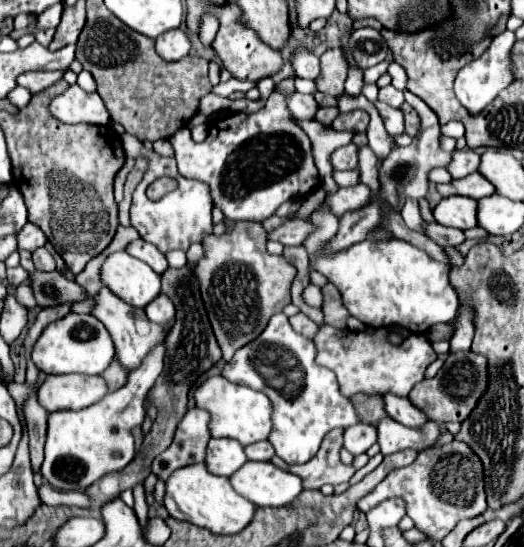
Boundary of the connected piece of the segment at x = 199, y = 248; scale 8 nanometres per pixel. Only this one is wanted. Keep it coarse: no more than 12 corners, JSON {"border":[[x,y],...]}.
{"border":[[202,243],[192,244],[186,252],[193,268],[204,255]]}

